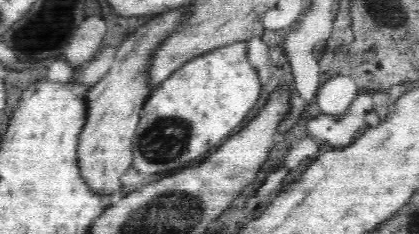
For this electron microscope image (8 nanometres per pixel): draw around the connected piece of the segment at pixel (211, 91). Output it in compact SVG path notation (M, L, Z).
M247 41L228 43L222 48L206 52L186 62L182 68L171 74L166 82L159 84L160 86L153 88L140 111L140 122L131 147L132 167L147 180L150 180L150 176L160 176L166 172L174 174L190 162L201 160L200 156L216 149L217 145L234 132L236 126L244 122L246 114L256 106L260 90L263 88L259 74L249 61Z

